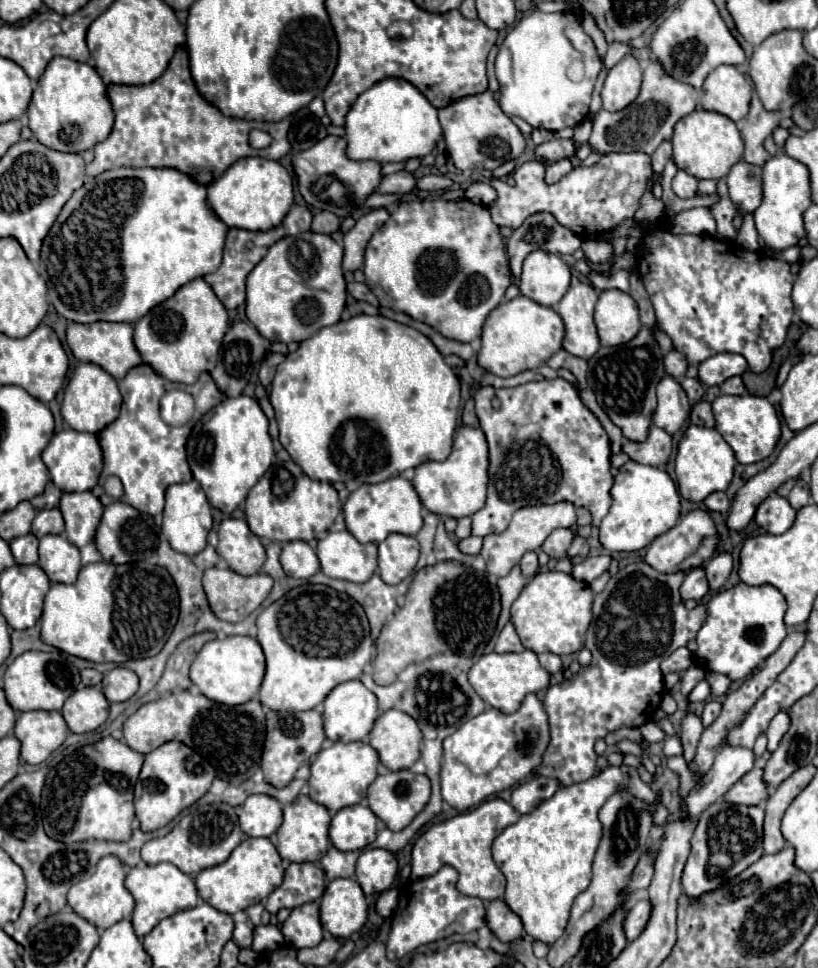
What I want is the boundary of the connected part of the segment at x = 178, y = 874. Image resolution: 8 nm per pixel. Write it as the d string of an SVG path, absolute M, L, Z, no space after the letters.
M161 862L155 866L135 866L125 878L125 888L133 894L135 898L135 910L131 914L131 924L135 928L135 934L139 938L147 936L163 918L169 918L181 910L189 910L199 904L197 888L191 876L183 874L177 866L169 862Z

